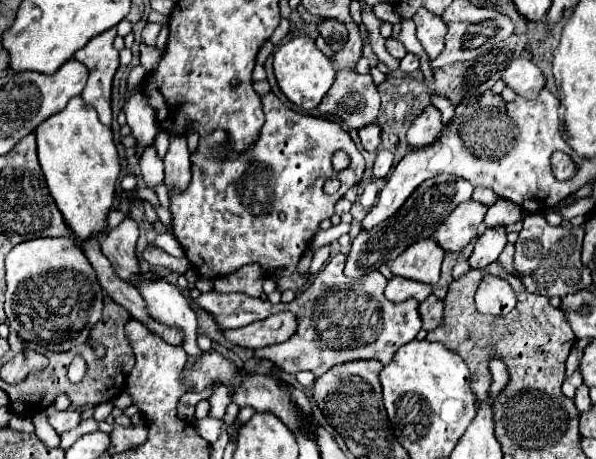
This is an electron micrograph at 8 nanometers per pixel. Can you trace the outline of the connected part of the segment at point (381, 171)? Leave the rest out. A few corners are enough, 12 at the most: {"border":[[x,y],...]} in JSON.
{"border":[[380,150],[374,176],[386,178],[392,170],[394,154]]}

